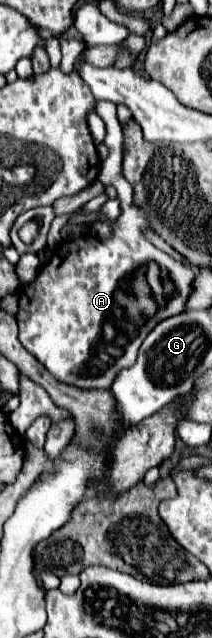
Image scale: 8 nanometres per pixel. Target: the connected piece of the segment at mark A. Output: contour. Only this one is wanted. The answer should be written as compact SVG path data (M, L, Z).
M111 120L111 124L105 126L107 126L105 142L109 144L110 152L107 160L101 164L97 180L98 178L101 180L101 175L106 175L106 183L117 188L121 214L111 226L113 232L109 238L81 236L77 240L63 242L57 248L57 252L53 252L51 260L39 270L35 282L27 284L21 290L17 312L19 342L23 344L23 348L27 348L55 376L55 380L81 390L109 390L111 380L115 380L115 372L121 372L123 368L135 364L139 346L145 340L145 336L155 328L155 324L183 310L195 278L195 272L190 267L175 262L171 256L167 256L147 240L145 230L151 230L147 214L135 204L133 188L122 175L121 124L119 120Z

